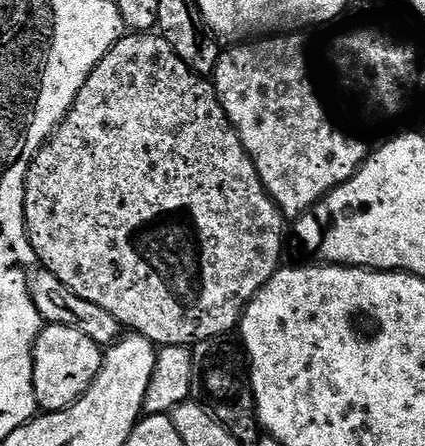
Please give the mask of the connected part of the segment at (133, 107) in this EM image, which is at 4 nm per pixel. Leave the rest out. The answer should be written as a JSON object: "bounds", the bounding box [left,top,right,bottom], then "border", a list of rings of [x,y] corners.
{"bounds":[26,32,284,348],"border":[[[154,32],[127,33],[107,52],[104,60],[100,60],[100,64],[96,64],[96,68],[92,68],[88,80],[84,80],[84,88],[80,88],[72,108],[66,113],[66,118],[59,124],[58,129],[46,139],[46,143],[40,147],[37,156],[30,162],[30,167],[26,173],[26,235],[30,238],[35,259],[40,263],[41,269],[52,272],[52,276],[56,276],[56,280],[60,280],[60,284],[64,284],[73,294],[80,296],[80,300],[88,300],[88,304],[96,304],[99,308],[104,308],[104,312],[108,312],[118,321],[119,327],[126,329],[127,326],[128,329],[135,330],[140,337],[155,342],[155,347],[158,348],[163,346],[193,348],[197,342],[229,335],[231,333],[229,330],[233,331],[237,327],[247,304],[254,299],[256,292],[260,292],[260,288],[264,288],[264,284],[268,284],[268,280],[280,268],[280,263],[283,261],[283,259],[281,260],[282,225],[284,225],[282,213],[279,212],[278,206],[268,197],[265,188],[262,187],[260,176],[256,172],[240,136],[234,131],[230,121],[227,120],[226,113],[218,102],[218,95],[215,94],[213,85],[203,75],[192,72],[188,68],[188,64],[184,64],[184,60],[180,60],[180,56],[176,56],[176,52],[172,52],[168,40],[164,40]]]}

